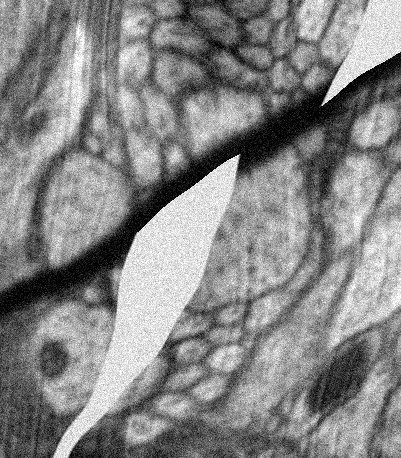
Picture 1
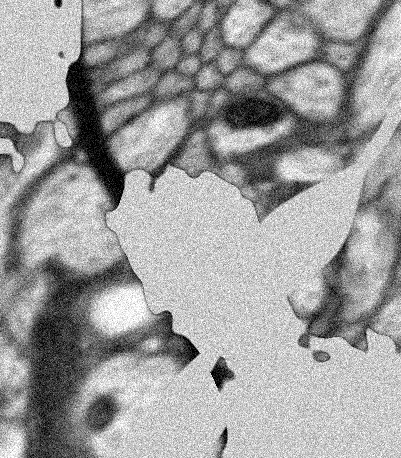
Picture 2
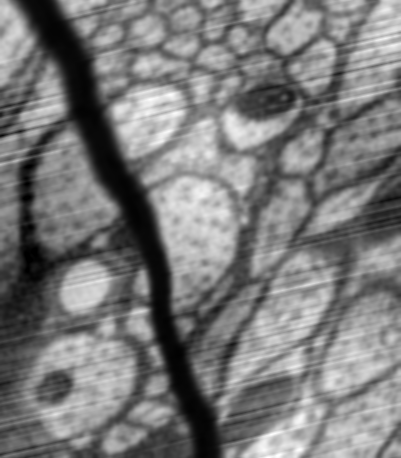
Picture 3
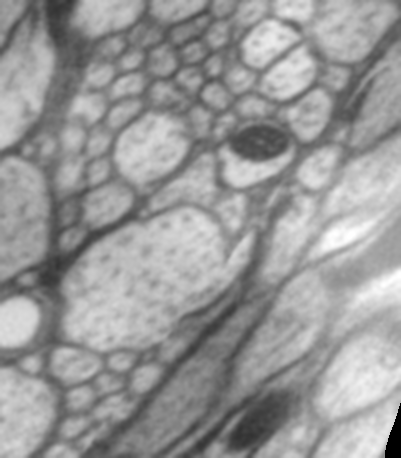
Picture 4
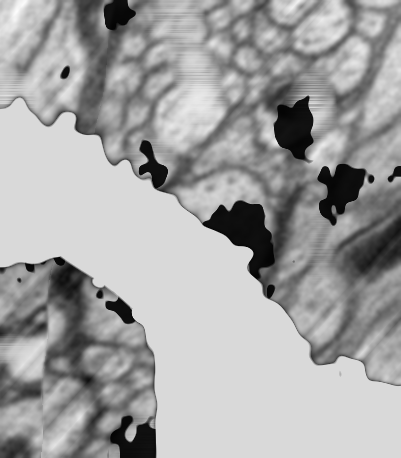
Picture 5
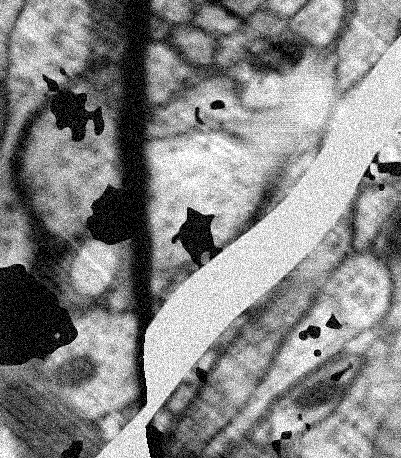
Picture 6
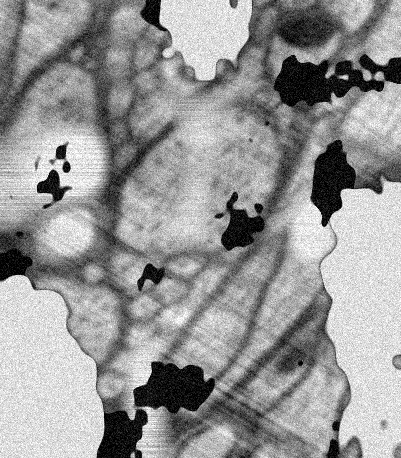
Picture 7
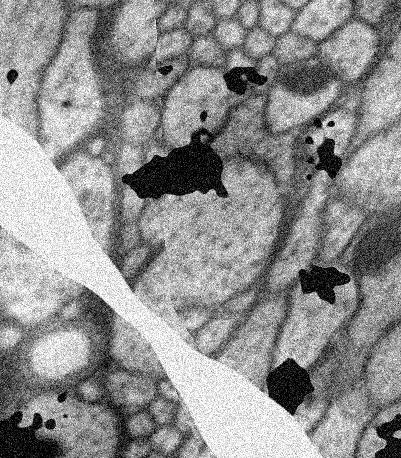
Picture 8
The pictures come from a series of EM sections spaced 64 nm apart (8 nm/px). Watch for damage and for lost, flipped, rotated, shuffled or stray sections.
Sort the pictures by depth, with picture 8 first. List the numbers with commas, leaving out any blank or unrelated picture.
8, 7, 6, 5, 4, 3, 2, 1

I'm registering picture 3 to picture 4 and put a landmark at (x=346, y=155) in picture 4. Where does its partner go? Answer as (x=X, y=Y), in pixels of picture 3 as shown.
(x=325, y=138)

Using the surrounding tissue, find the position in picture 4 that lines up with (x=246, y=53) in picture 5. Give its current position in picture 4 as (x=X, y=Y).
(x=213, y=91)

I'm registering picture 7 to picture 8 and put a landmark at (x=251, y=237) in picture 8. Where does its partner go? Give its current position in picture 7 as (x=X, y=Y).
(x=249, y=185)

